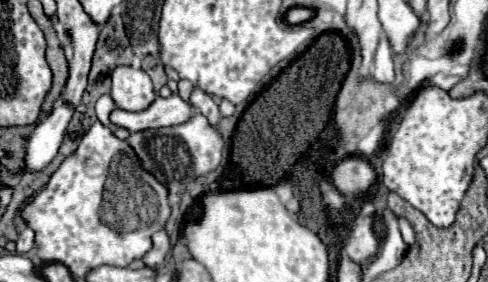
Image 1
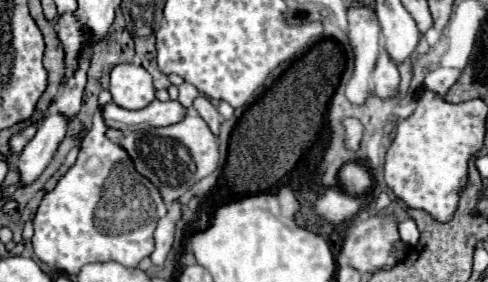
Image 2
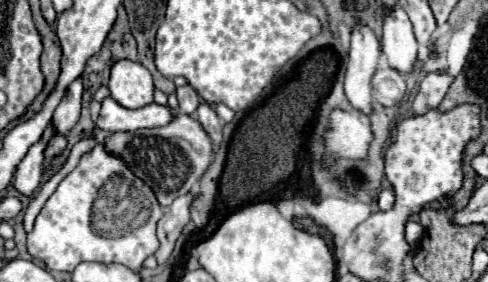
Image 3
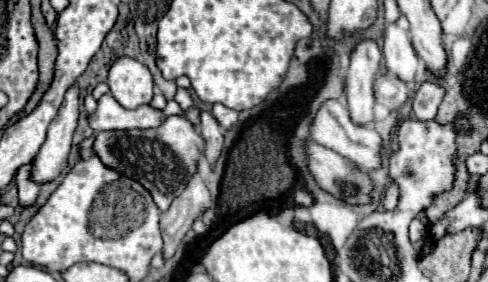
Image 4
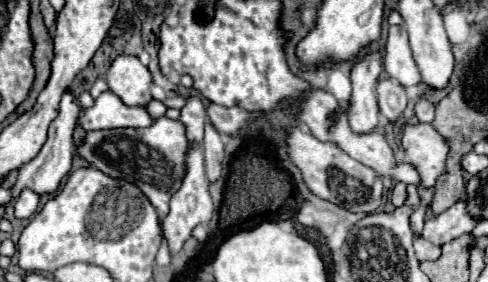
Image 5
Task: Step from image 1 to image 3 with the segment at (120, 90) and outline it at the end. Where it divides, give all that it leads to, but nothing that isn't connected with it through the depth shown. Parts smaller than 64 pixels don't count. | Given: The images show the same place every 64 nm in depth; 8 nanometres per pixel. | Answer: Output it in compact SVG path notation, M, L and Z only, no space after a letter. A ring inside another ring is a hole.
M118 60L110 70L108 88L124 108L142 108L154 100L152 74L140 62Z

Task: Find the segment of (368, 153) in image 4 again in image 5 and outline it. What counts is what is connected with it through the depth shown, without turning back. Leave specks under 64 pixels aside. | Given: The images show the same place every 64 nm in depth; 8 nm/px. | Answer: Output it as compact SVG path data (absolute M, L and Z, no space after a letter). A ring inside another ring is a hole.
M322 90L312 92L312 94L308 96L308 100L302 104L300 122L310 130L310 134L312 134L314 138L318 138L320 142L336 144L342 152L346 152L346 154L352 156L354 160L360 160L364 166L372 168L376 174L380 174L380 176L390 176L390 178L400 180L400 182L406 182L406 184L416 184L418 190L420 190L420 196L422 196L422 204L420 204L420 208L412 214L412 218L410 218L410 228L414 230L414 236L420 236L420 234L422 234L424 214L426 214L426 210L428 210L432 192L420 188L420 176L418 176L418 172L414 170L414 166L410 166L410 164L398 164L398 162L396 162L392 148L388 146L388 142L384 140L384 136L382 136L380 132L354 134L352 128L348 128L348 116L346 116L344 108L340 108L340 104L336 102L336 98L334 98L332 94L322 92ZM334 114L336 114L336 116L334 116Z

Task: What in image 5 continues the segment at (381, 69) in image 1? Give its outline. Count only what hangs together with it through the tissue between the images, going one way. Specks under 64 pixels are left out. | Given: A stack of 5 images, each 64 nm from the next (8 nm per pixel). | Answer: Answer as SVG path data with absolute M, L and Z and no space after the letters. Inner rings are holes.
M382 78L382 80L378 80L376 94L378 94L380 112L382 112L390 122L396 122L398 116L402 114L402 110L406 108L406 104L408 104L406 88L404 88L398 80Z

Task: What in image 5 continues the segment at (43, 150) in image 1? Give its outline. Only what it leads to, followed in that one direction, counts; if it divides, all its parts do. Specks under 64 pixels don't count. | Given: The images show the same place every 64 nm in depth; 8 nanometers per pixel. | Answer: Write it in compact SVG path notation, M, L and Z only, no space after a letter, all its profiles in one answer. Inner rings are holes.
M24 188L18 196L18 202L14 204L16 218L30 218L38 206L38 196L30 188Z

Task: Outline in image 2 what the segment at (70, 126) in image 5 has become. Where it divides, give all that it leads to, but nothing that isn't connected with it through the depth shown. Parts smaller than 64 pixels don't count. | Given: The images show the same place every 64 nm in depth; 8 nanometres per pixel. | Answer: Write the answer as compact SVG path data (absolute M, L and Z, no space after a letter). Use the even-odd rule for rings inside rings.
M84 48L84 56L80 56L80 68L76 68L76 72L62 84L62 90L54 102L58 112L62 112L68 118L78 114L78 110L80 110L82 94L86 88L86 72L88 72L90 56L92 56L90 48Z

